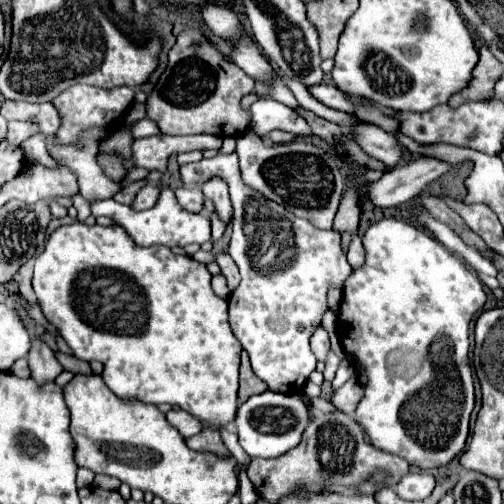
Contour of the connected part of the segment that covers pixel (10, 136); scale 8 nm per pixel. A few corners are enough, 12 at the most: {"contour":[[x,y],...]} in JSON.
{"contour":[[27,122],[8,123],[7,141],[15,146],[39,133]]}

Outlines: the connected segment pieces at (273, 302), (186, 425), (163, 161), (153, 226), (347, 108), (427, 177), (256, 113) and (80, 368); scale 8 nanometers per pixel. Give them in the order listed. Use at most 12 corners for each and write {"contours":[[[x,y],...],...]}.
{"contours":[[[236,154],[180,166],[224,178],[234,208],[234,336],[270,390],[302,392],[336,230],[252,192]],[[176,408],[166,420],[184,436],[196,436],[202,428],[194,416]],[[148,136],[132,142],[136,168],[166,172],[172,152],[220,150],[222,138]],[[164,188],[156,206],[132,210],[116,200],[94,216],[124,226],[138,246],[168,248],[210,240],[210,218],[182,210]],[[316,84],[310,92],[330,108],[356,114],[352,98],[336,86]],[[420,158],[372,182],[364,196],[378,208],[416,198],[448,170]],[[276,100],[250,106],[260,136],[284,130],[304,140],[314,136],[308,122]],[[56,352],[56,360],[72,374],[90,374],[90,364]]]}

